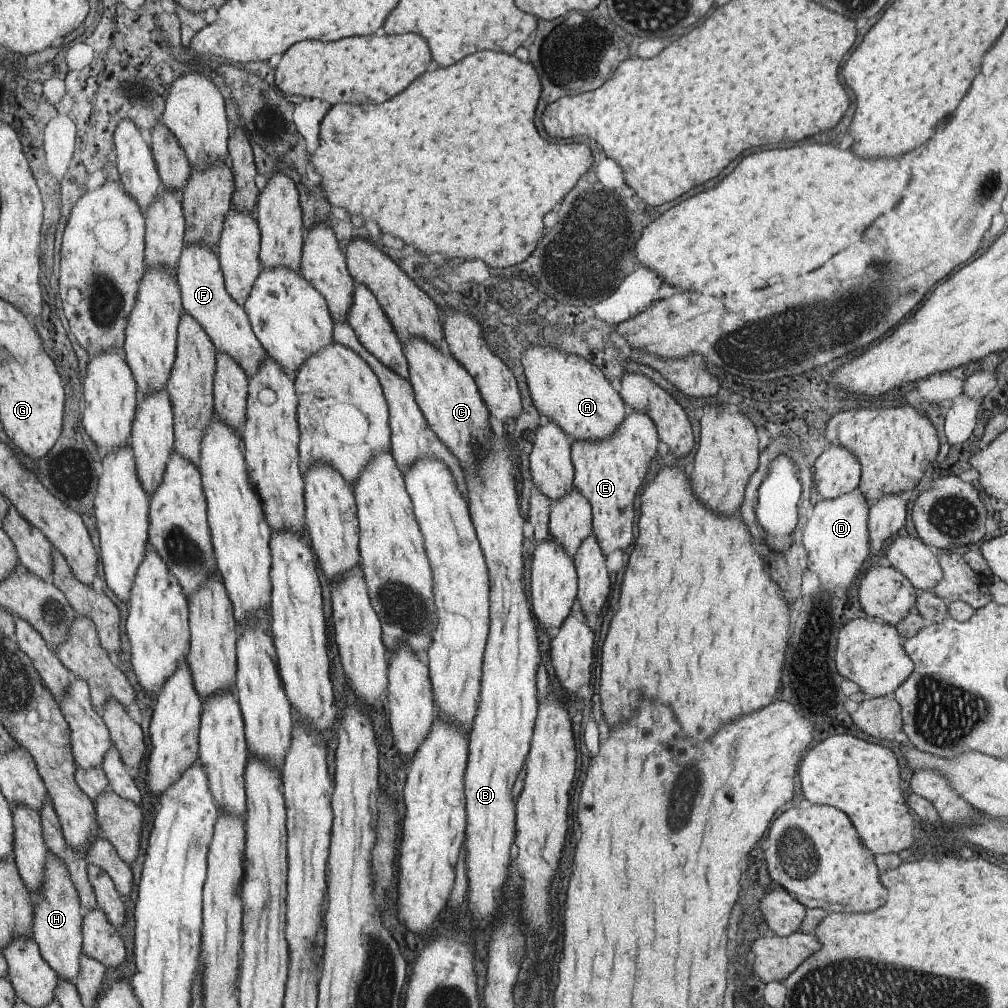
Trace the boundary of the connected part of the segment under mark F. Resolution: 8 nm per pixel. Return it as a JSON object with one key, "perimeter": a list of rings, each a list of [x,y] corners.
{"perimeter":[[[185,245],[178,260],[175,279],[180,289],[183,312],[202,326],[216,350],[232,357],[246,374],[257,372],[267,353],[252,331],[244,308],[229,296],[224,287],[224,277],[216,253],[204,245]]]}

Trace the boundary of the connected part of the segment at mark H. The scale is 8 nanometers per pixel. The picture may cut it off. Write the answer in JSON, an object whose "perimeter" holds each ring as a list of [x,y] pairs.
{"perimeter":[[[51,852],[45,857],[40,885],[32,893],[31,901],[31,938],[39,945],[40,955],[53,968],[59,979],[72,982],[80,968],[81,944],[84,943],[81,923],[87,910],[80,903],[80,893],[72,883],[68,868]]]}

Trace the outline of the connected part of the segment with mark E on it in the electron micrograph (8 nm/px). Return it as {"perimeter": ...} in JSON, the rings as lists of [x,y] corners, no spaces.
{"perimeter":[[[628,410],[623,422],[604,441],[577,441],[570,445],[572,488],[589,503],[591,535],[604,558],[615,550],[627,550],[633,542],[633,498],[643,484],[643,476],[651,458],[657,456],[657,444],[658,434],[653,421],[645,413]]]}

